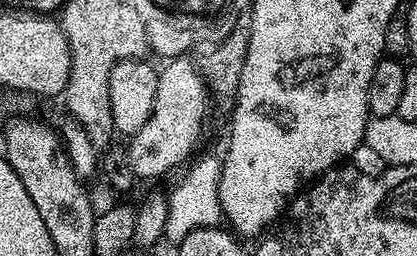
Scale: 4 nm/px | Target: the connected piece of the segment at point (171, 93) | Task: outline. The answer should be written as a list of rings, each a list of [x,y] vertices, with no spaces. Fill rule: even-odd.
[[[169,58],[160,65],[155,90],[155,106],[151,118],[128,141],[129,165],[142,181],[165,176],[177,168],[197,148],[205,128],[205,98],[207,89],[198,65],[189,58]]]

